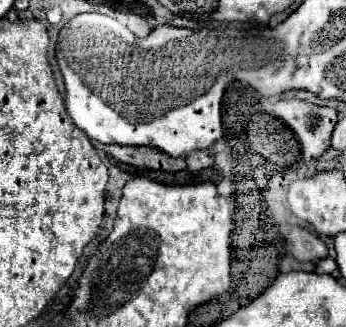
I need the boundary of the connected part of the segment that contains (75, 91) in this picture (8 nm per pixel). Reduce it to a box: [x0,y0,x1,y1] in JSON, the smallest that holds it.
[57,62,175,154]

